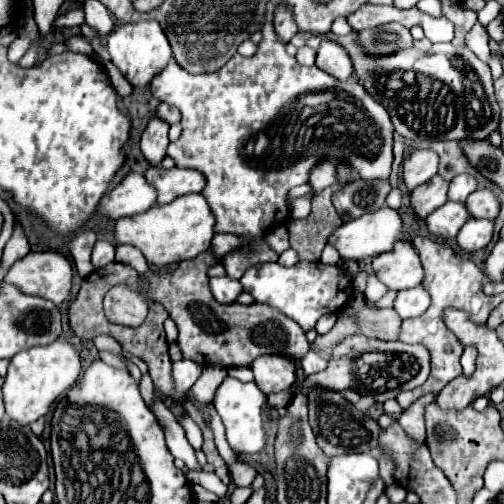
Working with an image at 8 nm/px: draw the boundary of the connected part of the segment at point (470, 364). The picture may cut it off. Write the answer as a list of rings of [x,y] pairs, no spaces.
[[[466,347],[464,353],[462,353],[462,367],[464,367],[464,375],[466,377],[472,377],[474,369],[476,369],[474,361],[476,361],[476,349],[474,347]]]

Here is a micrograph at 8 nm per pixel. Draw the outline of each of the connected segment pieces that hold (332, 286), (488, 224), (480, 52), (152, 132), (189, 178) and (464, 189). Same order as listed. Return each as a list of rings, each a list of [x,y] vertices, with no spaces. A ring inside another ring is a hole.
[[[300,261],[294,267],[284,267],[280,263],[264,263],[250,267],[250,271],[240,279],[244,291],[248,291],[256,303],[266,303],[276,307],[286,317],[294,319],[304,331],[314,329],[316,321],[326,313],[342,311],[352,297],[352,279],[338,265],[324,265],[322,261]]]
[[[470,217],[464,227],[458,233],[458,245],[468,251],[474,253],[478,249],[484,249],[490,241],[492,241],[492,233],[494,233],[494,221],[490,219],[476,219]]]
[[[476,23],[468,31],[468,35],[466,35],[466,45],[468,45],[468,49],[472,49],[476,53],[478,59],[482,59],[484,63],[488,63],[488,59],[490,59],[490,37],[488,37],[486,27],[482,27],[480,23]]]
[[[152,117],[142,133],[140,149],[150,165],[160,165],[160,161],[166,157],[168,147],[168,129],[170,125],[162,121],[160,117]]]
[[[150,167],[146,171],[146,179],[158,189],[158,203],[170,203],[176,197],[188,193],[202,193],[206,187],[204,175],[196,169]]]
[[[462,173],[462,175],[456,175],[452,181],[450,181],[450,191],[448,191],[448,199],[450,201],[466,201],[468,195],[472,191],[478,189],[478,181],[474,175],[468,175],[468,173]]]

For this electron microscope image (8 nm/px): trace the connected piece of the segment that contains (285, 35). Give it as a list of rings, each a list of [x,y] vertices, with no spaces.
[[[284,3],[278,5],[276,13],[278,13],[278,41],[288,43],[298,33],[298,27],[294,27],[294,21],[290,19],[290,11],[286,11]]]

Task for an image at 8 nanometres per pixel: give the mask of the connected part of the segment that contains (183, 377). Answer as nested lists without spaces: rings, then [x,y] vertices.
[[[180,359],[180,361],[172,363],[172,381],[174,381],[172,401],[178,403],[190,391],[190,387],[198,381],[200,375],[202,375],[202,367],[194,361]]]

